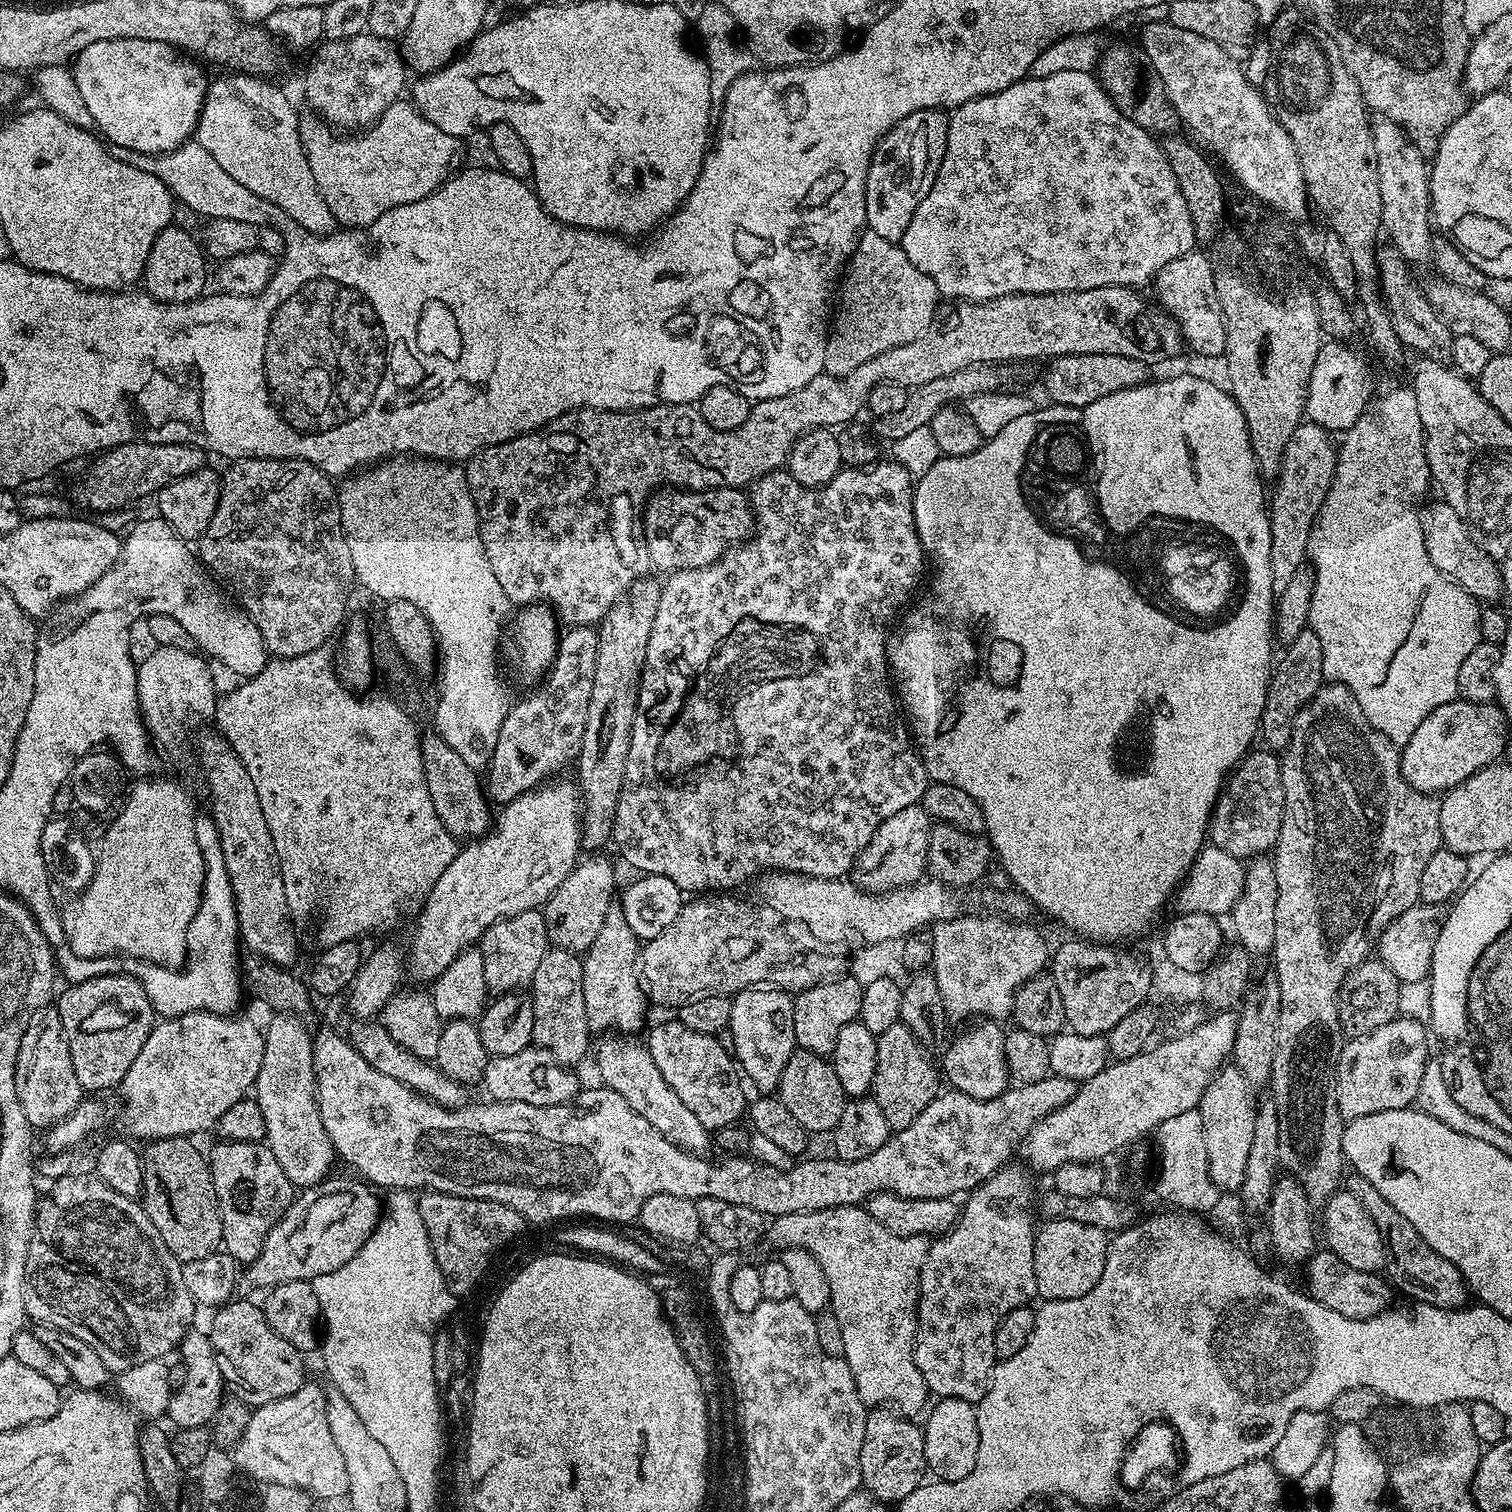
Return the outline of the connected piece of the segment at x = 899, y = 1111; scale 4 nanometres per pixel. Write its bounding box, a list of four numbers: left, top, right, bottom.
[871,1024,942,1130]

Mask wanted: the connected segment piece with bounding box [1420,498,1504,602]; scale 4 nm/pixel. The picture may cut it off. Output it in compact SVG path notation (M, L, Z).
M1436 498L1433 504L1422 508L1420 525L1426 554L1446 578L1462 586L1462 590L1466 590L1466 594L1470 594L1478 602L1496 602L1501 599L1504 583L1500 577L1499 564L1490 554L1486 554L1486 550L1480 548L1475 536L1468 531L1468 525L1462 518L1458 518L1454 506L1450 506L1443 498Z

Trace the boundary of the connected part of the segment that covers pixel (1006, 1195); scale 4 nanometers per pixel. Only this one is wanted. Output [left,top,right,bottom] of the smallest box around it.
[914,1166,1038,1406]

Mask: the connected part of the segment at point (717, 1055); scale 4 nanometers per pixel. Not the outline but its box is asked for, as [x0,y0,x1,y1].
[646,1018,746,1130]

